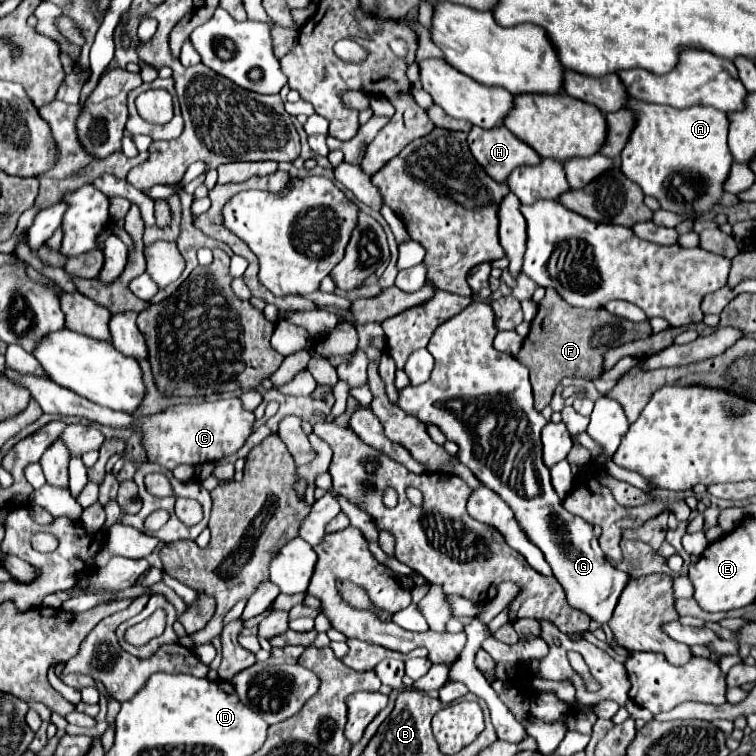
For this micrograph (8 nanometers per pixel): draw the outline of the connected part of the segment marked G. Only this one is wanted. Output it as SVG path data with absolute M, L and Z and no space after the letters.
M470 303L462 313L450 317L430 337L430 343L426 349L434 357L434 371L430 379L418 387L404 387L398 389L398 401L396 405L406 411L408 415L420 419L424 425L436 425L446 439L454 441L460 451L460 461L474 473L474 477L494 493L502 497L502 501L514 511L514 517L524 529L526 537L544 553L546 561L552 567L554 577L564 587L568 603L584 613L588 613L598 623L608 623L620 591L626 587L626 581L630 579L628 573L612 567L598 547L598 539L592 533L592 525L588 525L584 519L570 515L566 509L560 507L560 499L550 483L550 471L542 463L542 443L540 443L540 431L548 423L536 409L532 401L532 387L528 381L528 369L514 359L512 355L506 355L498 349L494 349L494 337L496 337L496 315L494 309L486 303Z

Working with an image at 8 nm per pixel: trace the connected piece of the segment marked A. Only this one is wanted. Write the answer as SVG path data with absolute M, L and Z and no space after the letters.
M632 99L628 109L636 111L636 127L620 155L622 159L622 173L640 185L644 195L654 197L662 209L678 213L678 215L690 215L694 221L702 219L724 195L724 181L730 175L732 167L732 157L728 151L728 115L714 109L714 107L704 107L696 105L692 109L674 109L668 105L650 105Z

